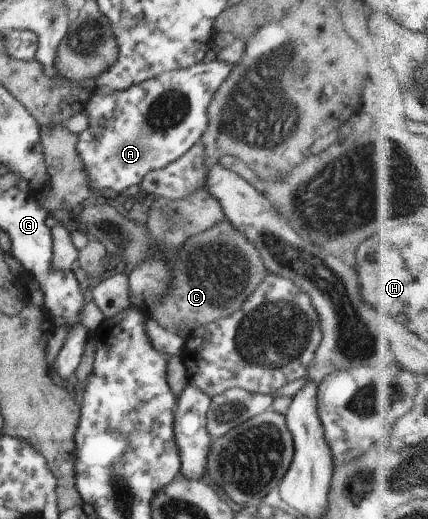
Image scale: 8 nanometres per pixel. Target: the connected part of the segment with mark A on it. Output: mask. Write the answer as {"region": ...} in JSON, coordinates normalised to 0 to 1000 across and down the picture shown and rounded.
{"region":[[[502,114],[488,121],[446,127],[437,133],[404,135],[325,164],[306,166],[278,179],[243,183],[224,177],[210,185],[196,212],[208,220],[208,243],[178,262],[180,293],[196,310],[208,356],[220,368],[287,366],[327,356],[350,329],[386,328],[402,320],[432,293],[463,274],[486,243],[486,206],[505,175],[523,162],[537,143],[544,121]]]}

